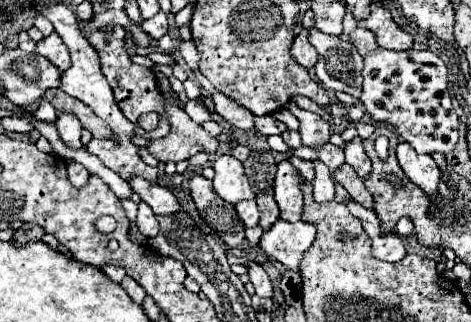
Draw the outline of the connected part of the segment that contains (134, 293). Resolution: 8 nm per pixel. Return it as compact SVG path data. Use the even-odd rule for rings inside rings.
M123 277L123 281L121 281L121 287L129 293L129 297L135 301L135 303L143 303L143 299L145 299L145 291L143 291L143 287L133 279L133 277Z

